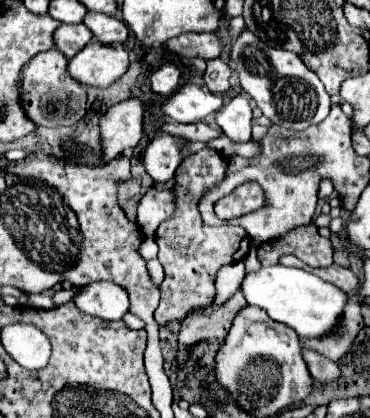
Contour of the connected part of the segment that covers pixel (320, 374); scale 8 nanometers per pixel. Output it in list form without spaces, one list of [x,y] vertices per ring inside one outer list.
[[[302,350],[304,352],[304,360],[308,364],[308,370],[312,374],[314,380],[318,380],[320,384],[332,384],[332,382],[338,382],[340,378],[340,368],[330,362],[328,358],[316,354],[316,352],[310,352],[310,350]]]

